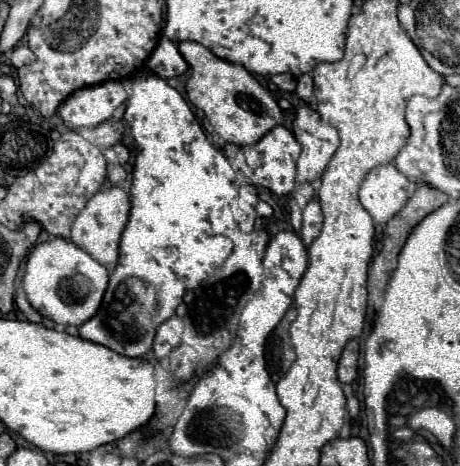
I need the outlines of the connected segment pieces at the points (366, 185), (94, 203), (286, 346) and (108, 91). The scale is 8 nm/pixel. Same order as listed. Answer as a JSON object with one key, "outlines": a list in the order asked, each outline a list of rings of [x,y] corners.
{"outlines":[[[[381,164],[365,176],[359,188],[359,200],[375,224],[385,224],[407,202],[409,186],[409,178],[393,164]]],[[[111,186],[111,188],[99,190],[95,196],[91,196],[87,206],[75,218],[75,222],[71,226],[71,240],[79,248],[89,252],[97,262],[101,262],[105,266],[115,266],[117,258],[119,258],[121,234],[129,220],[129,210],[131,210],[131,198],[123,188]]],[[[291,306],[279,326],[269,334],[265,342],[265,358],[267,358],[267,370],[273,378],[273,382],[279,382],[291,364],[295,362],[295,350],[289,338],[289,326],[295,320],[295,308]]],[[[115,80],[79,88],[67,100],[63,100],[57,114],[63,118],[65,126],[73,130],[83,126],[97,126],[111,118],[115,108],[129,98],[129,92],[129,84],[123,86]]]]}

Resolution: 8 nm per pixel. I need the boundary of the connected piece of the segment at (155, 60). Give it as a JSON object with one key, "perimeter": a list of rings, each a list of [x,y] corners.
{"perimeter":[[[165,36],[159,40],[155,52],[149,56],[147,72],[155,72],[161,78],[175,78],[179,74],[183,74],[187,70],[187,62],[181,56],[177,44],[173,44],[171,40],[167,40]]]}

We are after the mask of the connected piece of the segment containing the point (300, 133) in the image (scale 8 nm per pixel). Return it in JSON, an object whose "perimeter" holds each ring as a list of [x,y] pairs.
{"perimeter":[[[309,106],[297,108],[293,134],[303,146],[297,158],[297,184],[315,182],[339,148],[339,132]]]}

